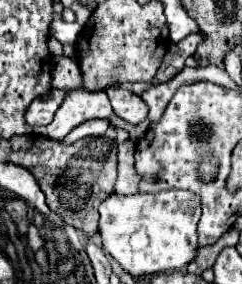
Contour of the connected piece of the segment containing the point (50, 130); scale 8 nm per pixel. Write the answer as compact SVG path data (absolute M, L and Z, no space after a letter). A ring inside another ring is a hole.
M71 89L71 91L67 91L65 101L57 109L55 119L45 127L37 127L35 133L45 135L49 139L63 139L79 123L83 123L87 119L97 119L97 117L109 119L112 126L127 130L131 141L135 144L145 135L145 131L149 127L149 119L141 121L139 125L131 125L120 117L116 117L105 91Z

